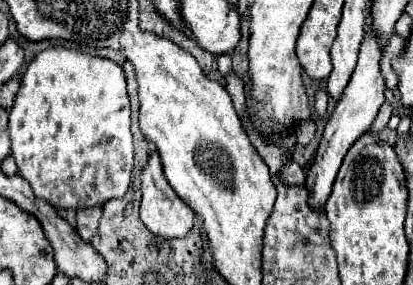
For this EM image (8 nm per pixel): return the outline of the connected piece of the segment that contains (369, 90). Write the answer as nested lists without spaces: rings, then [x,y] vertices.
[[[367,23],[367,35],[361,43],[361,51],[359,51],[359,61],[357,61],[357,67],[341,95],[341,99],[337,101],[333,113],[327,117],[327,123],[325,123],[325,129],[323,129],[323,137],[319,141],[319,149],[315,153],[315,161],[313,165],[309,167],[309,173],[307,173],[307,191],[309,191],[309,207],[313,207],[315,211],[323,211],[325,209],[325,203],[331,195],[331,187],[335,183],[335,177],[337,177],[337,171],[341,167],[341,161],[347,153],[347,149],[365,133],[369,131],[371,123],[375,121],[377,117],[377,111],[379,107],[385,103],[385,97],[383,97],[383,91],[385,91],[385,83],[383,83],[383,77],[381,77],[381,71],[379,71],[379,61],[381,61],[381,49],[379,45],[375,43],[375,39],[371,37],[371,31],[369,31],[369,23]]]

